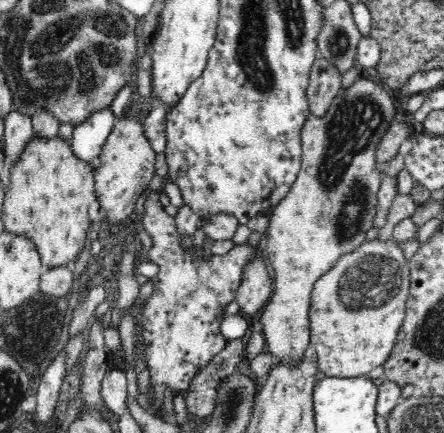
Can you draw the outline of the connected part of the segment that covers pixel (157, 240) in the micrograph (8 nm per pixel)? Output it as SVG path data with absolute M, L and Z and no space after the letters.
M159 192L146 198L141 226L152 237L148 259L159 266L153 282L151 296L140 305L134 322L142 324L144 343L140 345L144 362L150 372L152 405L159 414L164 390L172 389L172 395L185 394L192 377L210 362L228 342L220 332L220 323L227 304L235 298L242 282L244 266L256 258L256 247L246 243L235 245L226 254L211 254L205 247L203 252L180 245L183 236L178 232L173 216L164 210Z

